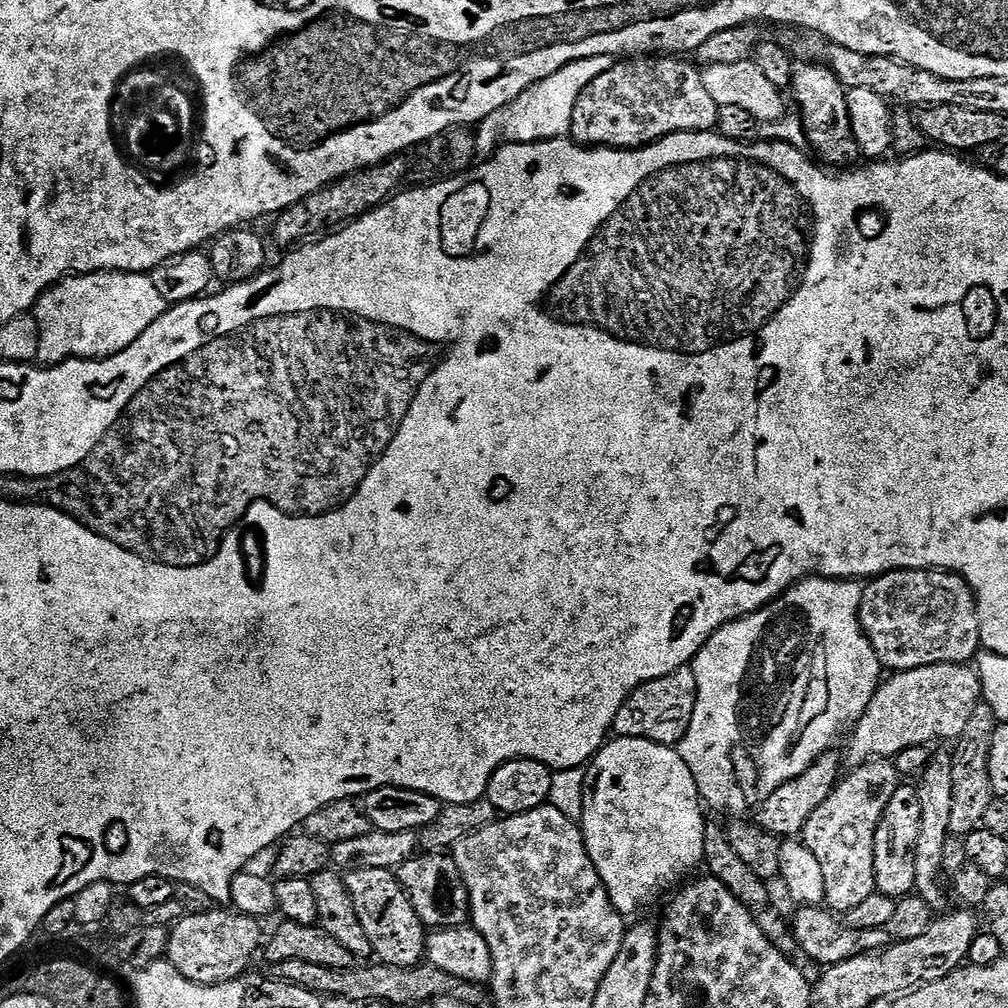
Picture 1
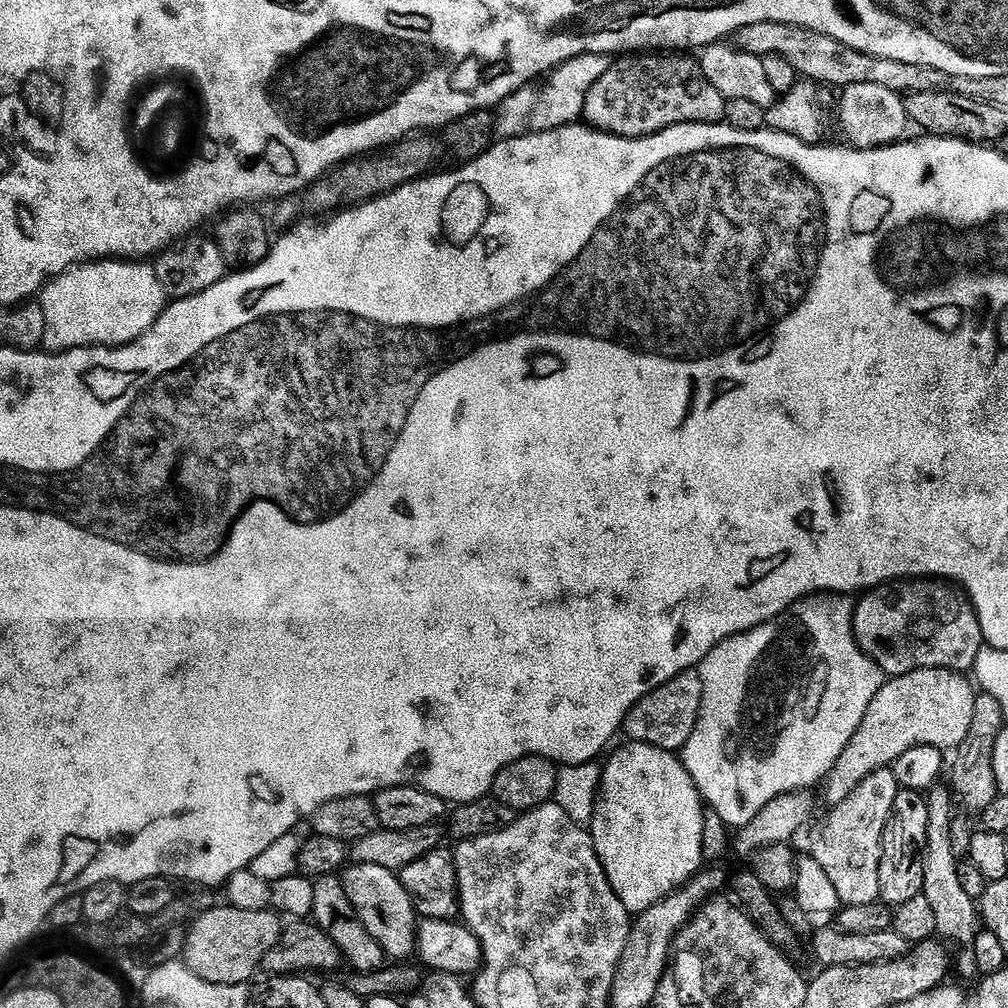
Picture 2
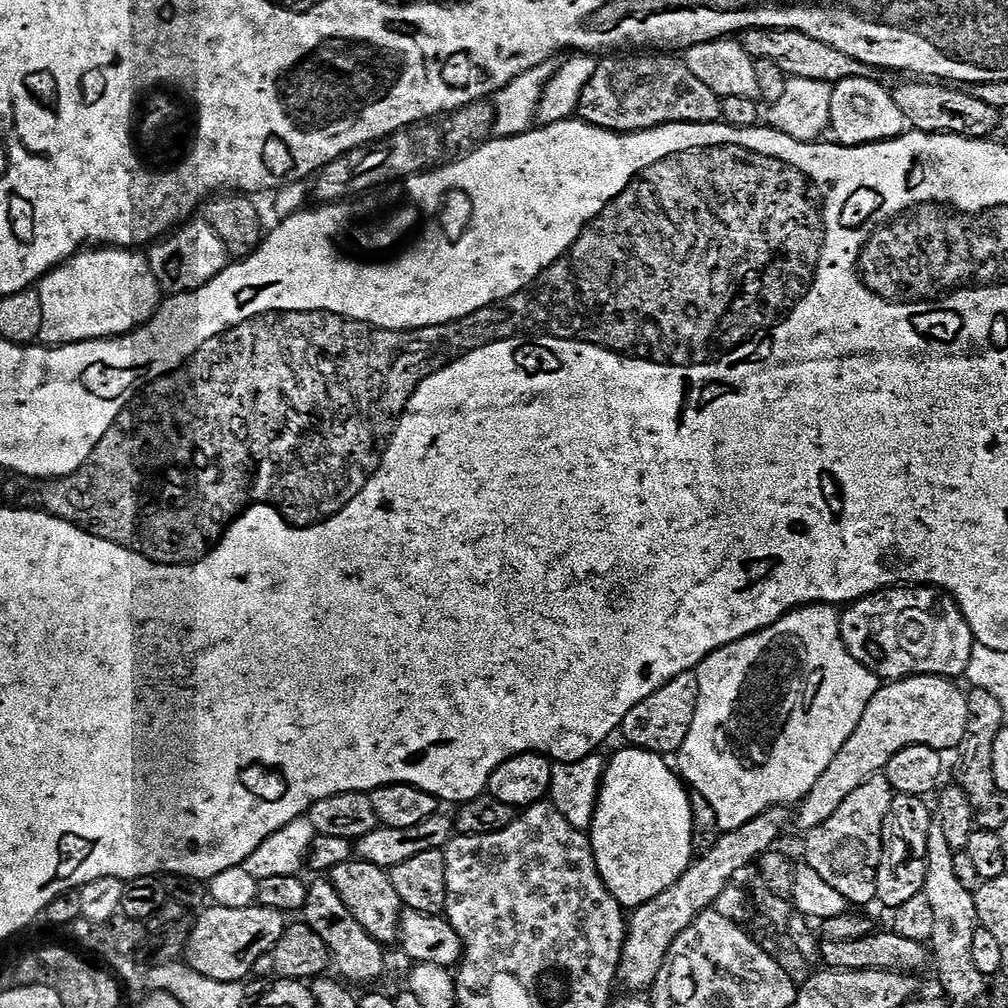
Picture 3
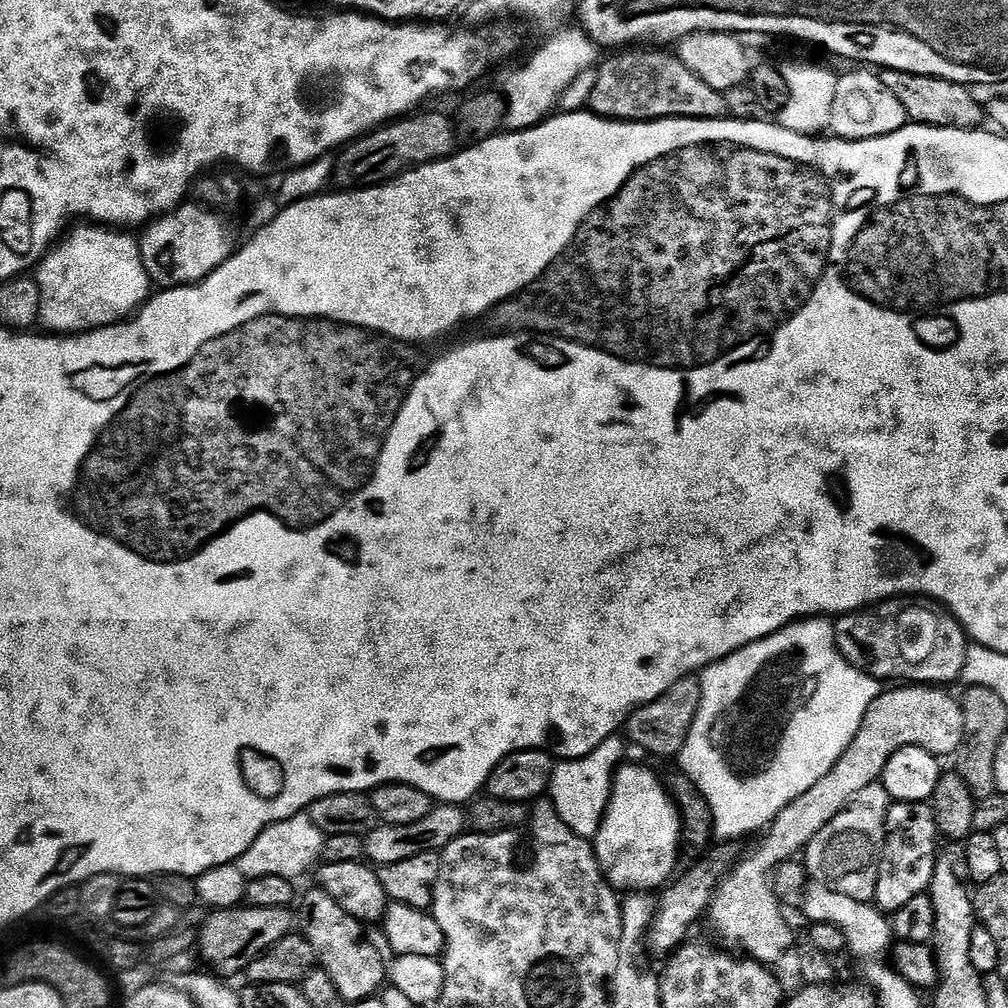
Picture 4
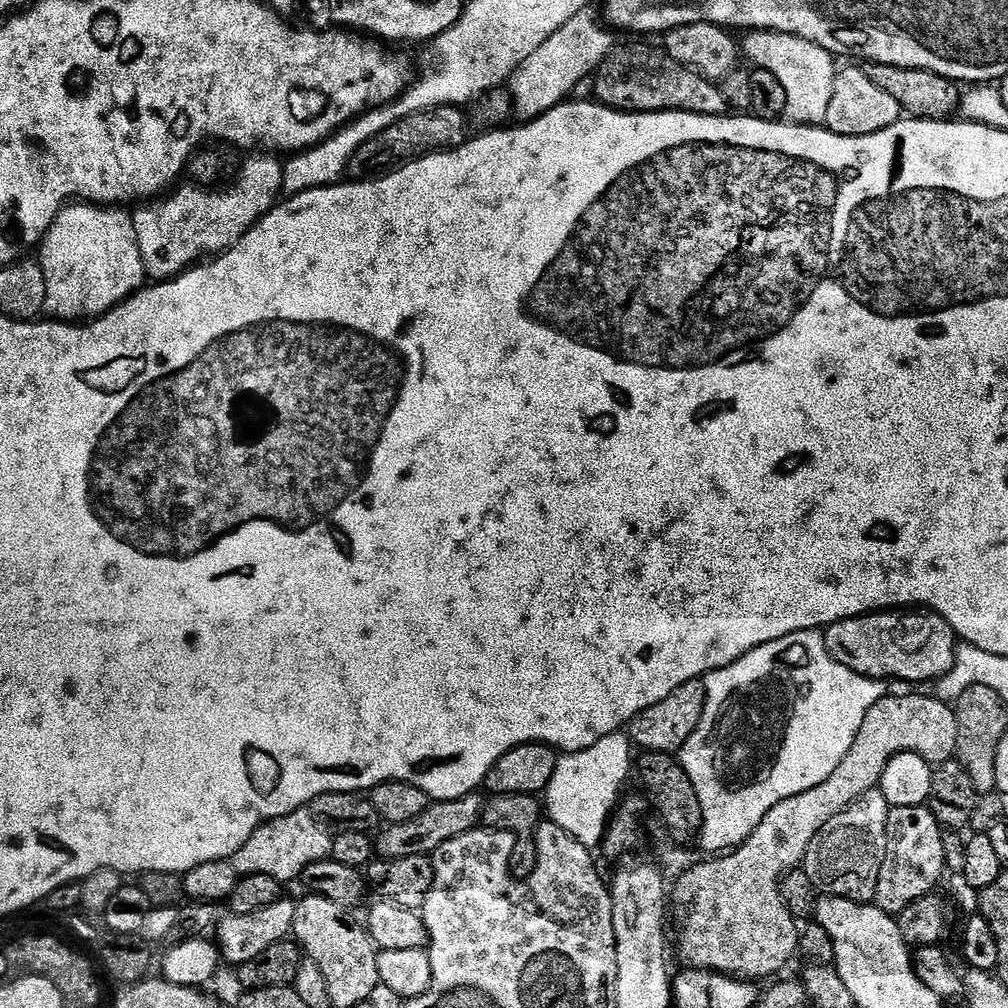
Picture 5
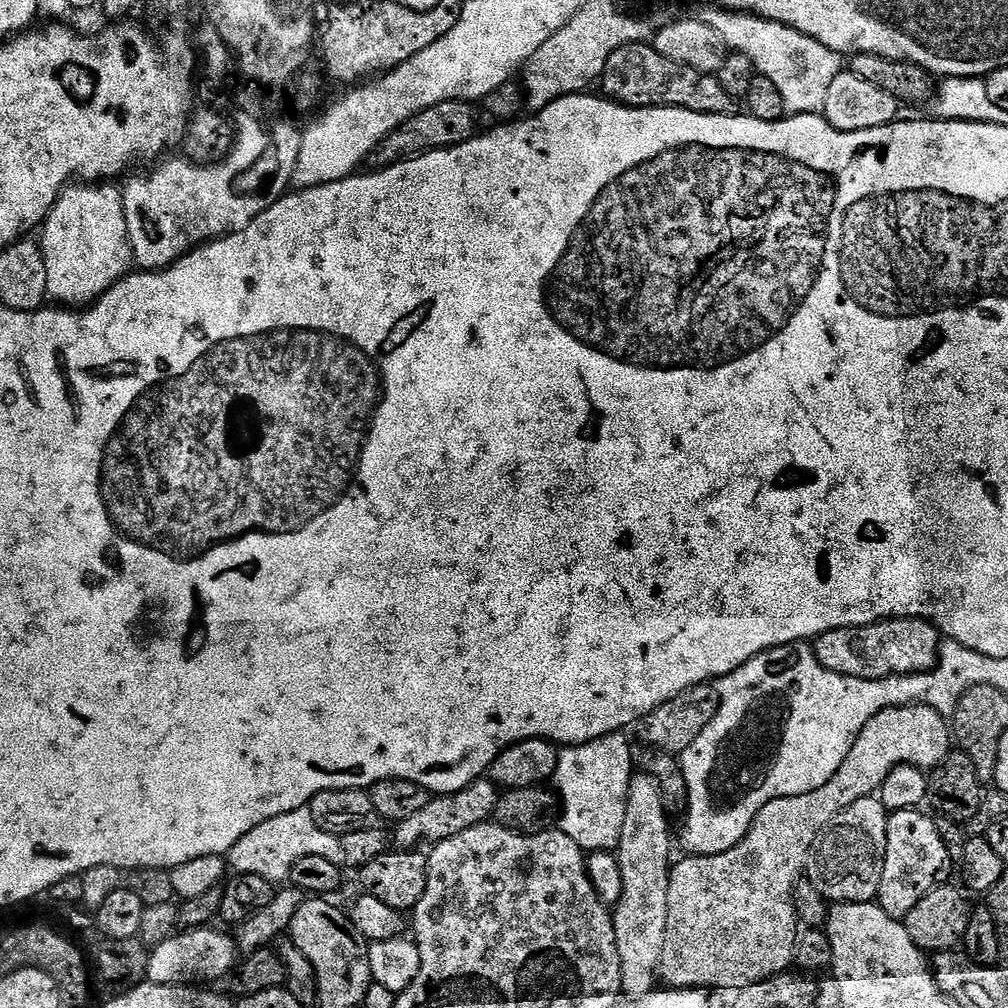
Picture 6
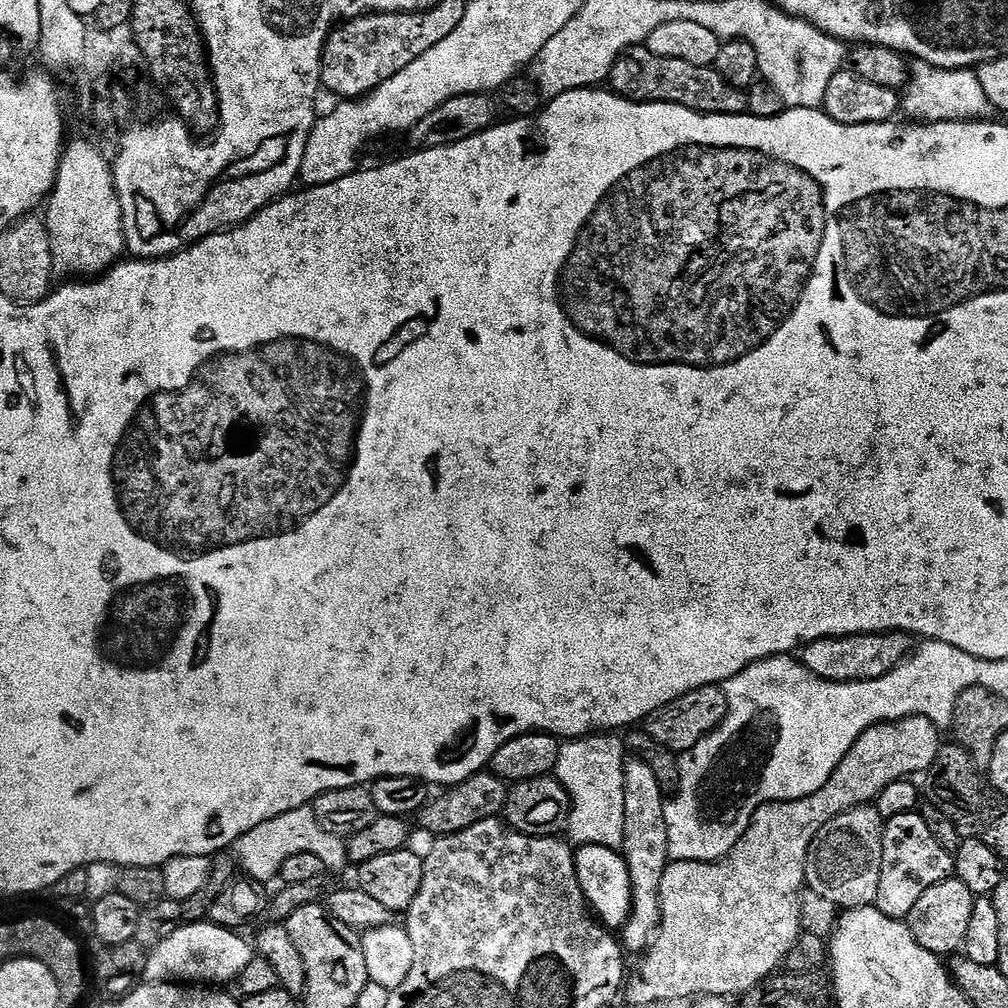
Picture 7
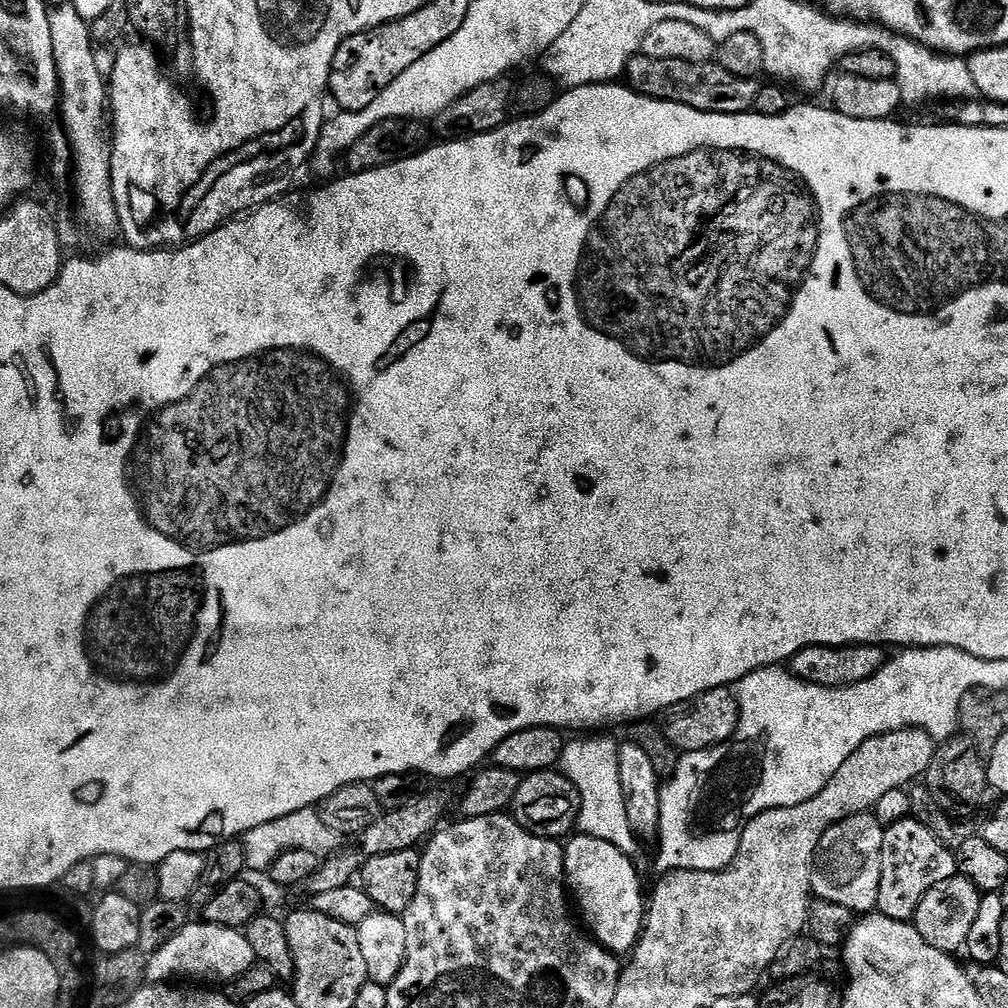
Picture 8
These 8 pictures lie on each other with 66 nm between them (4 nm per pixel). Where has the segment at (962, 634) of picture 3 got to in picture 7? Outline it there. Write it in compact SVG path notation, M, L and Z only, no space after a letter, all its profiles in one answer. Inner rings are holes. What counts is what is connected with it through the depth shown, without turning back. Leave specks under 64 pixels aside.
M875 632L861 636L827 636L803 645L802 662L818 678L830 682L853 684L859 680L877 680L890 674L907 660L914 648L913 637L907 632Z

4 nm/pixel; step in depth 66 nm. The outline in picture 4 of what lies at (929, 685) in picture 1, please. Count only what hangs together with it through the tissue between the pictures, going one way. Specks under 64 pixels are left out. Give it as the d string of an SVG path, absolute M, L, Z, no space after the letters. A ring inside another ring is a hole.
M922 684L893 688L896 688L893 692L881 691L870 710L866 710L866 718L862 718L862 726L858 726L854 742L846 746L842 758L834 762L826 778L819 779L810 790L806 790L806 794L794 798L786 810L777 814L759 837L760 845L749 856L747 853L720 881L706 916L709 921L712 919L713 930L725 940L725 945L733 944L728 946L765 966L776 966L794 948L792 928L784 917L785 909L774 894L772 885L772 874L777 866L799 857L814 834L818 834L826 822L838 818L858 790L866 790L866 786L877 783L891 755L900 747L922 747L939 758L959 753L960 743L964 740L964 715L959 699L948 693L951 691Z

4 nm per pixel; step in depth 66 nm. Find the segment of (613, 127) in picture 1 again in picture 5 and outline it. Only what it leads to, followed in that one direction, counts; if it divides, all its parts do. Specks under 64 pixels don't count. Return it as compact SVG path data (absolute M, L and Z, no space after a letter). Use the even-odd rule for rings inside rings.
M624 44L612 52L594 73L594 96L615 112L689 112L699 116L723 116L729 111L719 83L699 76L694 70L674 62L663 47Z

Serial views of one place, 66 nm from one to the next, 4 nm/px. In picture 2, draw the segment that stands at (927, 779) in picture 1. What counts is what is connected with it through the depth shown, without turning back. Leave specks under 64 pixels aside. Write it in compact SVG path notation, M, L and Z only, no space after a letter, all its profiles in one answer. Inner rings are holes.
M940 782L927 790L928 809L930 810L930 826L926 830L926 850L924 851L924 891L922 895L930 902L934 919L937 920L937 933L944 937L947 941L953 942L957 940L958 943L964 946L971 946L975 942L978 929L982 924L982 917L978 911L977 901L970 898L970 894L966 894L966 890L962 890L958 879L958 857L954 854L950 843L950 834L952 833L952 826L954 817L952 817L952 804L954 808L954 793L947 783Z

